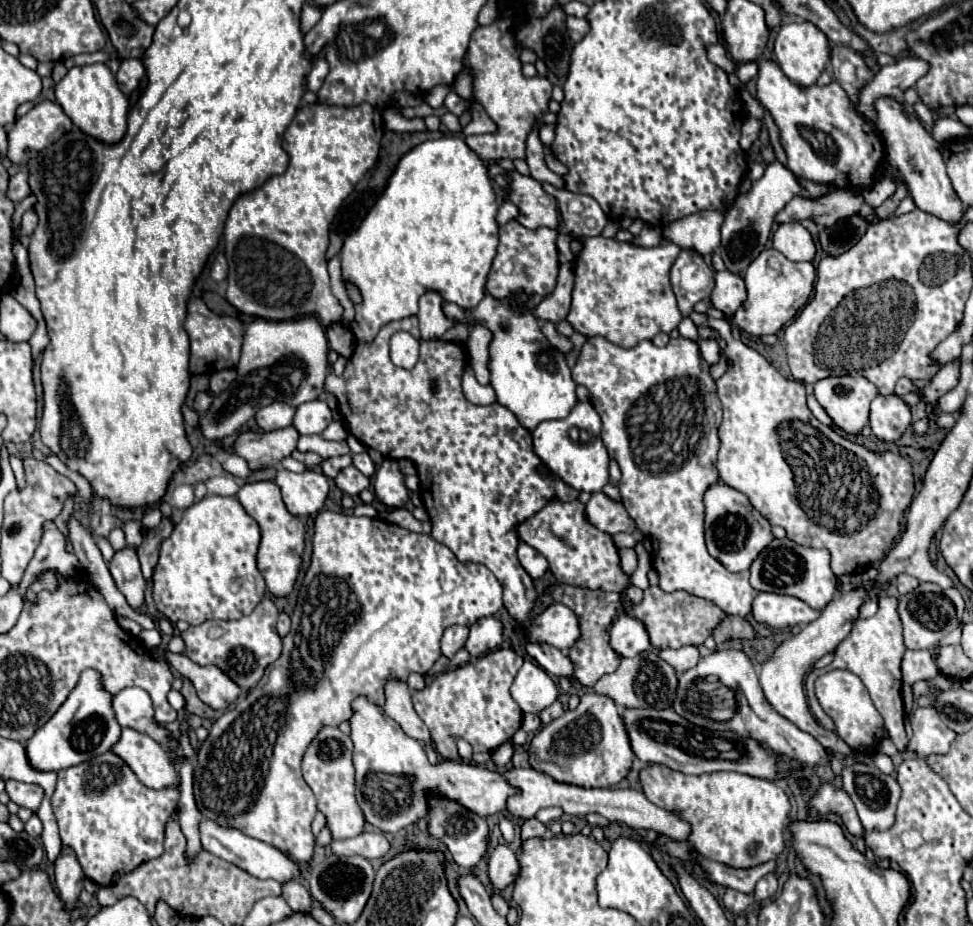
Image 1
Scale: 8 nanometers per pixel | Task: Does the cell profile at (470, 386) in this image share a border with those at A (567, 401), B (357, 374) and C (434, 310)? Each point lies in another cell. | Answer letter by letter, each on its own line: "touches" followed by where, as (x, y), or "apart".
A: touches (494, 391)
B: touches (466, 397)
C: apart

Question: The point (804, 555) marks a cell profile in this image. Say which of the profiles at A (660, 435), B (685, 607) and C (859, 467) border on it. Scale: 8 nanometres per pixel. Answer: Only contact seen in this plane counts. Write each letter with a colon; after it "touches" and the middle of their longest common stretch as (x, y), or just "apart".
A: touches (750, 581)
B: apart
C: touches (816, 548)

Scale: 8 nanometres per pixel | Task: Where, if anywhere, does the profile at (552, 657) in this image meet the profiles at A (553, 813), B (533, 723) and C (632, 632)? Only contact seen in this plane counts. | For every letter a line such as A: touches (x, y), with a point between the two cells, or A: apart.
A: apart
B: apart
C: apart

